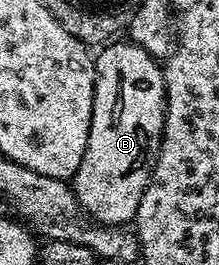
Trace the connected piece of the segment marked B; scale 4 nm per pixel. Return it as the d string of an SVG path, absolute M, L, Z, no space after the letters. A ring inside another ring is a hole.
M123 39L107 44L94 62L94 110L90 143L72 178L74 194L87 213L101 225L125 226L138 216L138 204L154 175L154 164L162 150L162 129L166 125L166 79L161 64L133 41Z

